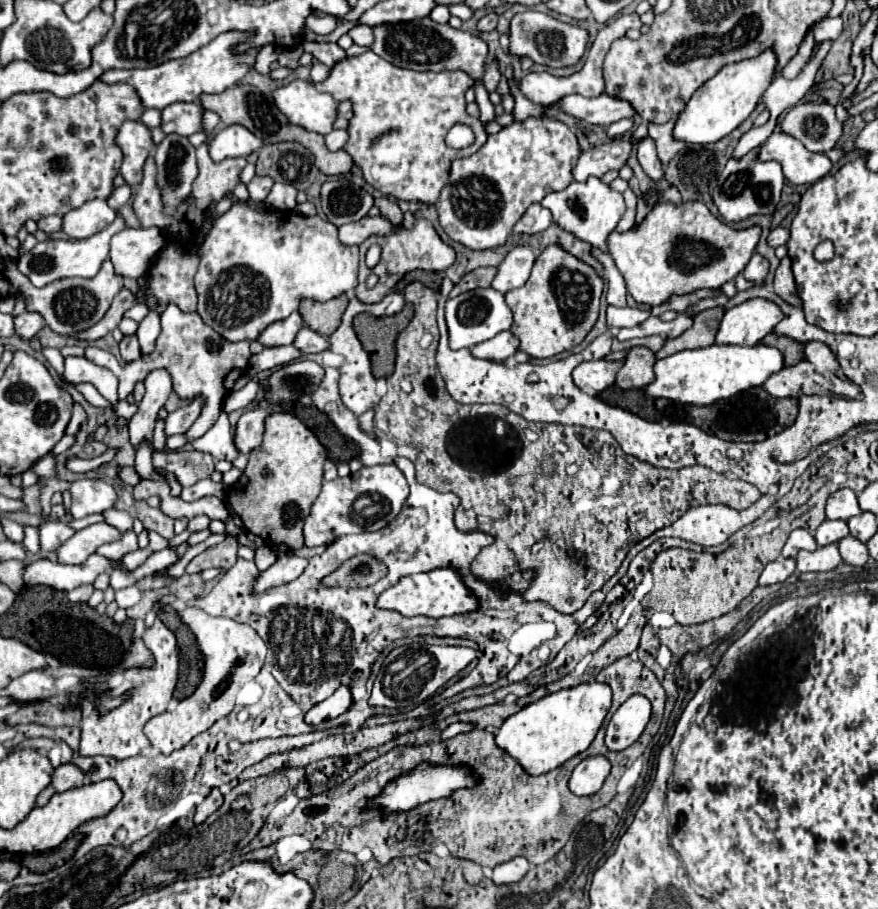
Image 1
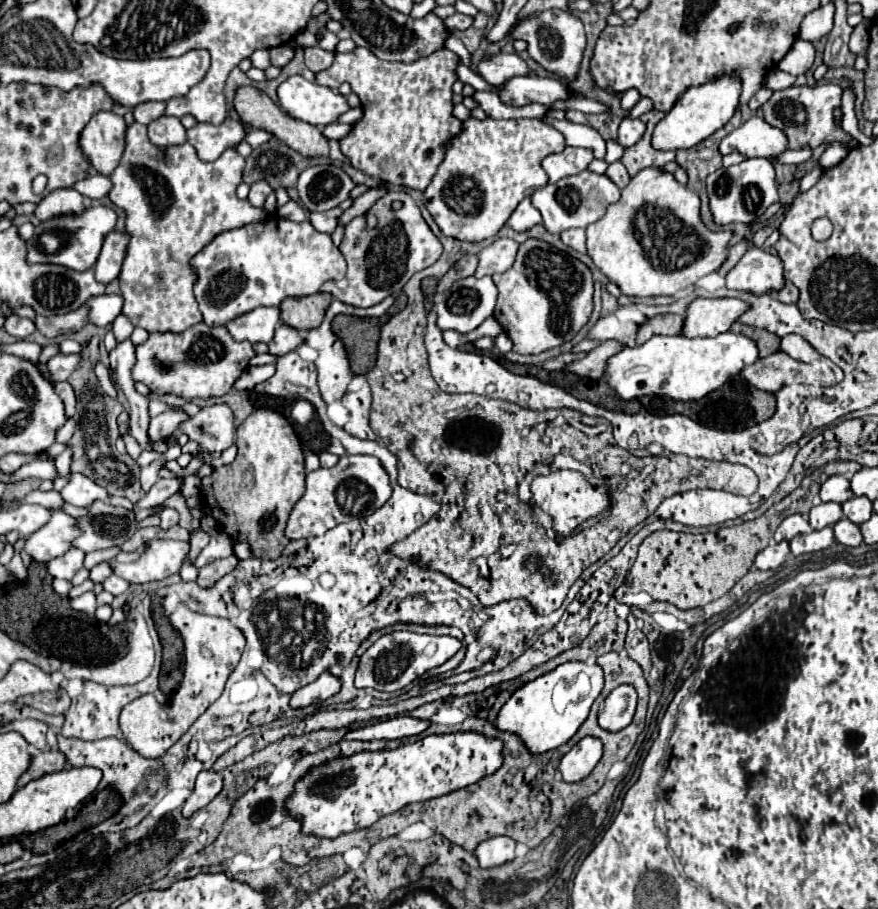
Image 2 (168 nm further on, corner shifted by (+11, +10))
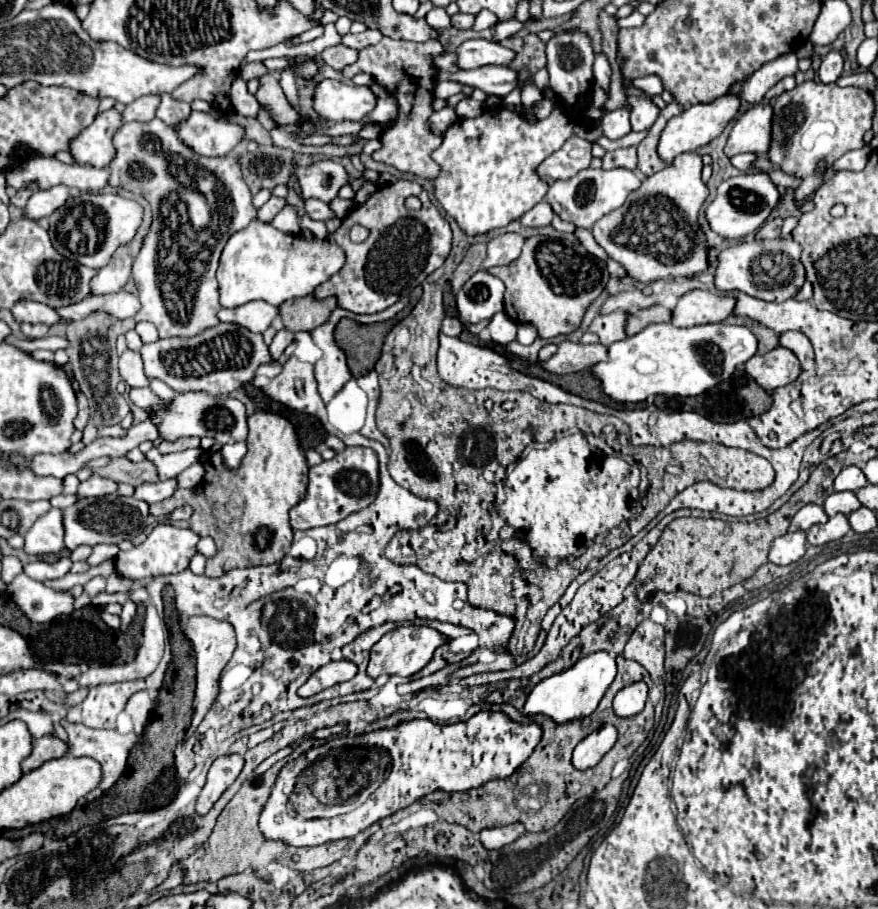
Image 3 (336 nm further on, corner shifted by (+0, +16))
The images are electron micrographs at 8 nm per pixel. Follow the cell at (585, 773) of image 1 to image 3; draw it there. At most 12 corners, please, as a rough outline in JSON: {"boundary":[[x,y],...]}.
{"boundary":[[606,724],[574,748],[576,770],[594,768],[616,744]]}

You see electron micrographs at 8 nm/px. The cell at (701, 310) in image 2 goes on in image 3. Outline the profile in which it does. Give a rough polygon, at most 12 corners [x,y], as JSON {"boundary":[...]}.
{"boundary":[[692,290],[678,300],[678,328],[720,324],[734,312],[732,296]]}

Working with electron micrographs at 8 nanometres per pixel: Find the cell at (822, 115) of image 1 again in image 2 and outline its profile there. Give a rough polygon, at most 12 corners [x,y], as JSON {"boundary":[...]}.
{"boundary":[[837,84],[791,86],[761,106],[789,150],[849,142]]}

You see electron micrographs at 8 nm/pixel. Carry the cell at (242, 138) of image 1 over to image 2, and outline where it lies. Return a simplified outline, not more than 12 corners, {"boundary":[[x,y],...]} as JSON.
{"boundary":[[241,122],[197,124],[187,142],[203,162],[245,138]]}

